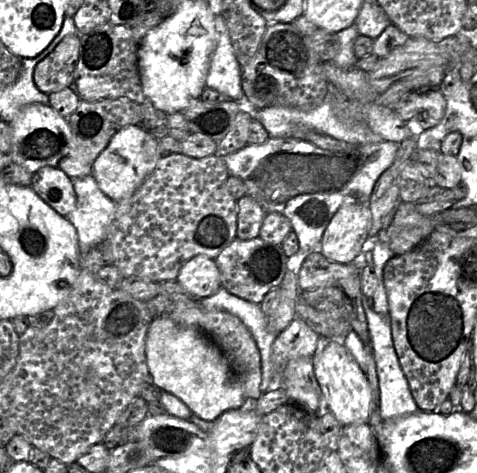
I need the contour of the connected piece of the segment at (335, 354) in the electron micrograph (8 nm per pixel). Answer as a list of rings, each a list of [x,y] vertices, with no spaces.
[[[321,337],[312,357],[314,372],[328,411],[343,425],[367,423],[373,403],[372,389],[366,374],[343,342]]]

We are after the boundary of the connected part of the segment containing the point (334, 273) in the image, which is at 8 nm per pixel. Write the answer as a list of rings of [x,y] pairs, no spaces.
[[[320,251],[310,253],[298,274],[300,291],[329,287],[352,274],[359,274],[354,264],[340,264],[328,260]]]

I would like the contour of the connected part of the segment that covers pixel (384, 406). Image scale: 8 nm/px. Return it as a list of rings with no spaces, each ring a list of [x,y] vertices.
[[[363,294],[362,304],[366,312],[369,332],[374,348],[374,358],[380,387],[380,410],[382,420],[393,419],[420,411],[412,396],[409,383],[401,368],[395,350],[389,313],[388,315],[379,315],[376,313],[368,305],[368,300],[363,296]]]

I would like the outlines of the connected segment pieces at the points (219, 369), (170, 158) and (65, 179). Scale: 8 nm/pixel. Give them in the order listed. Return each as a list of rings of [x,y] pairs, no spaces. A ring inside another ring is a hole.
[[[168,315],[155,317],[147,331],[146,363],[156,386],[183,401],[193,414],[215,421],[224,412],[242,407],[244,390],[221,349],[197,329],[180,326]]]
[[[182,153],[163,154],[155,169],[144,180],[142,185],[134,192],[134,194],[128,199],[116,204],[115,217],[109,228],[106,239],[109,240],[111,246],[112,265],[118,268],[123,278],[137,276],[156,283],[174,281],[177,279],[181,267],[191,258],[197,255],[206,255],[207,257],[216,260],[221,251],[233,242],[236,238],[237,232],[238,204],[237,200],[226,187],[226,182],[229,177],[230,173],[224,158],[218,154],[213,154],[203,158],[192,158]]]
[[[45,166],[33,173],[30,187],[51,208],[67,216],[76,207],[72,179],[61,169]]]

